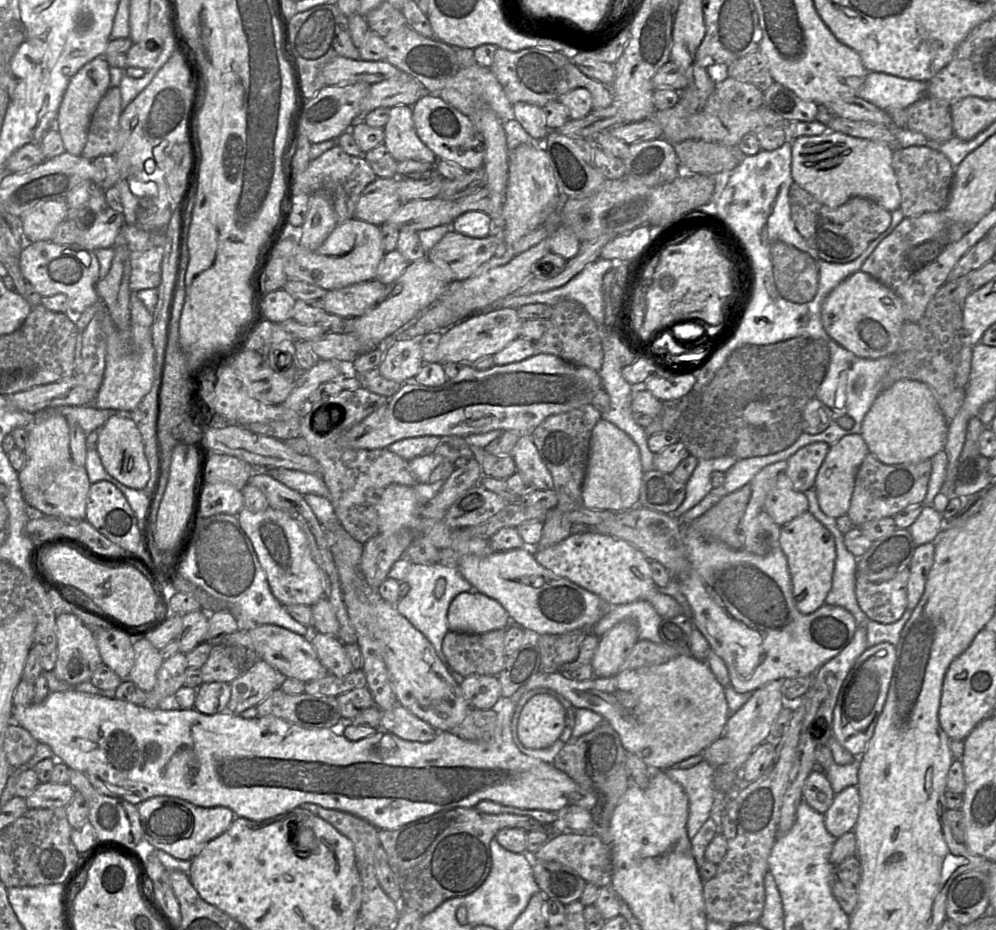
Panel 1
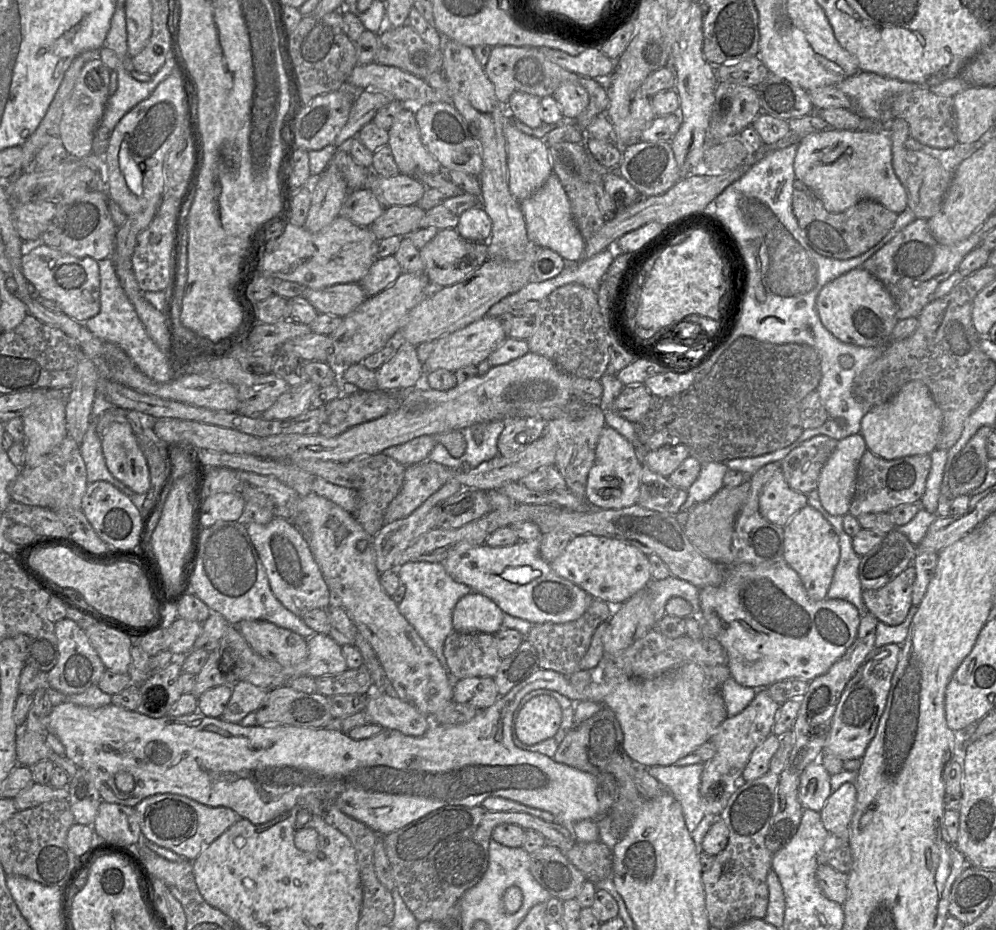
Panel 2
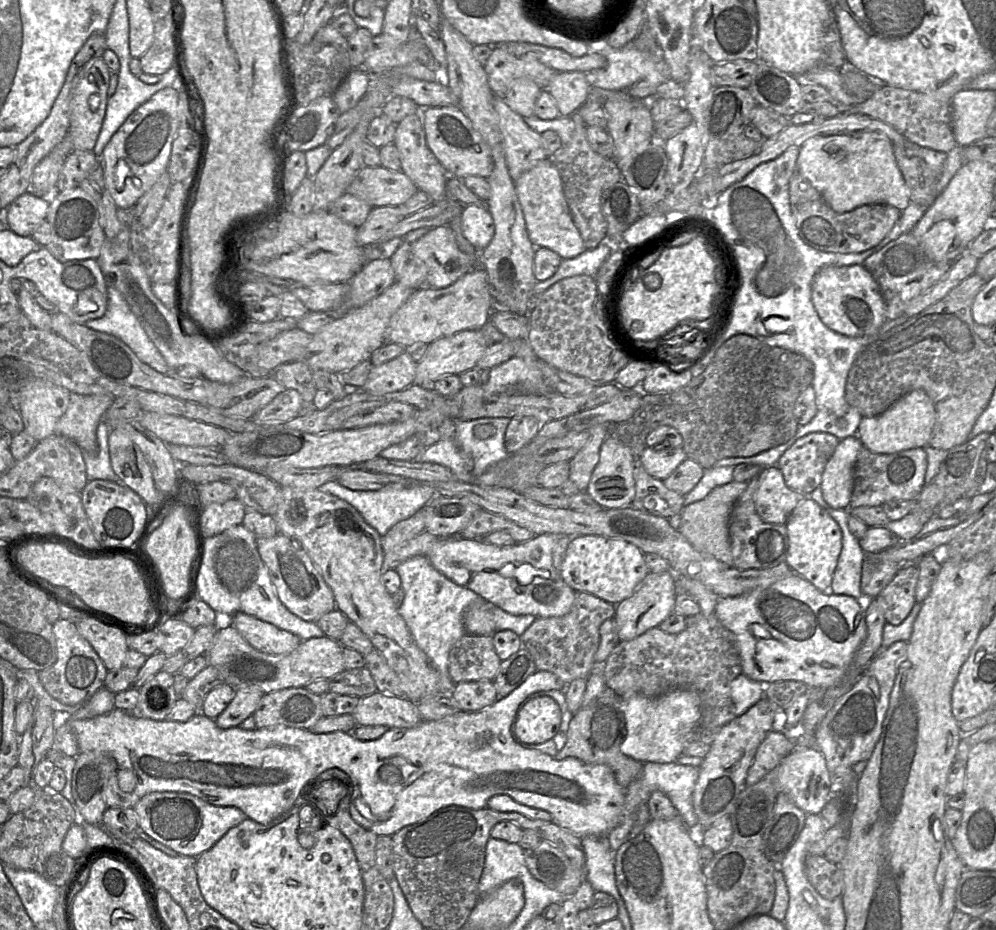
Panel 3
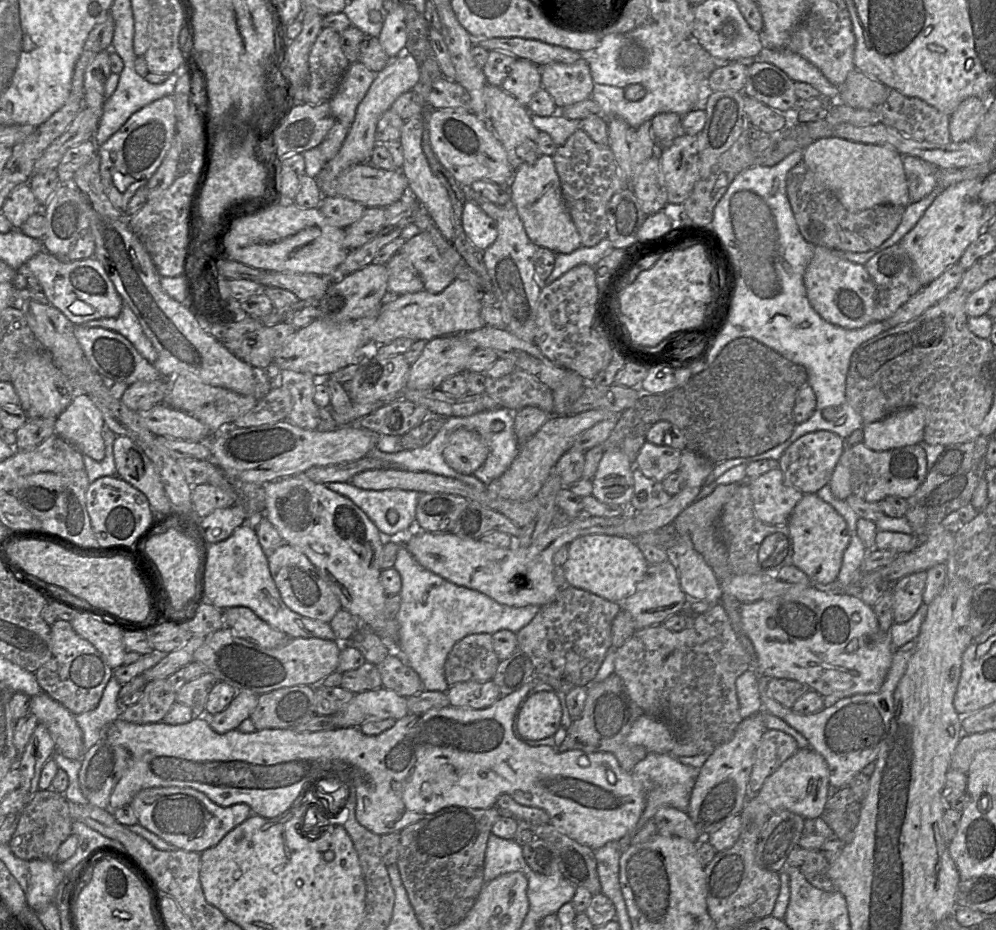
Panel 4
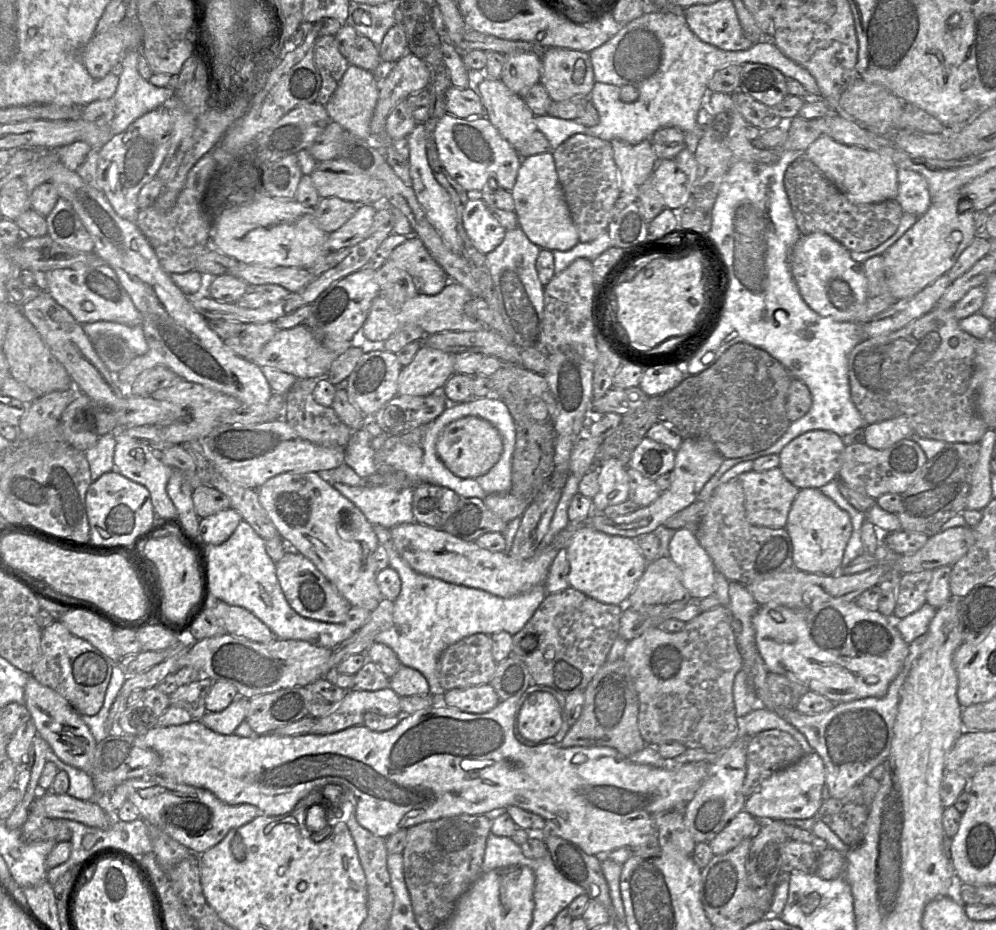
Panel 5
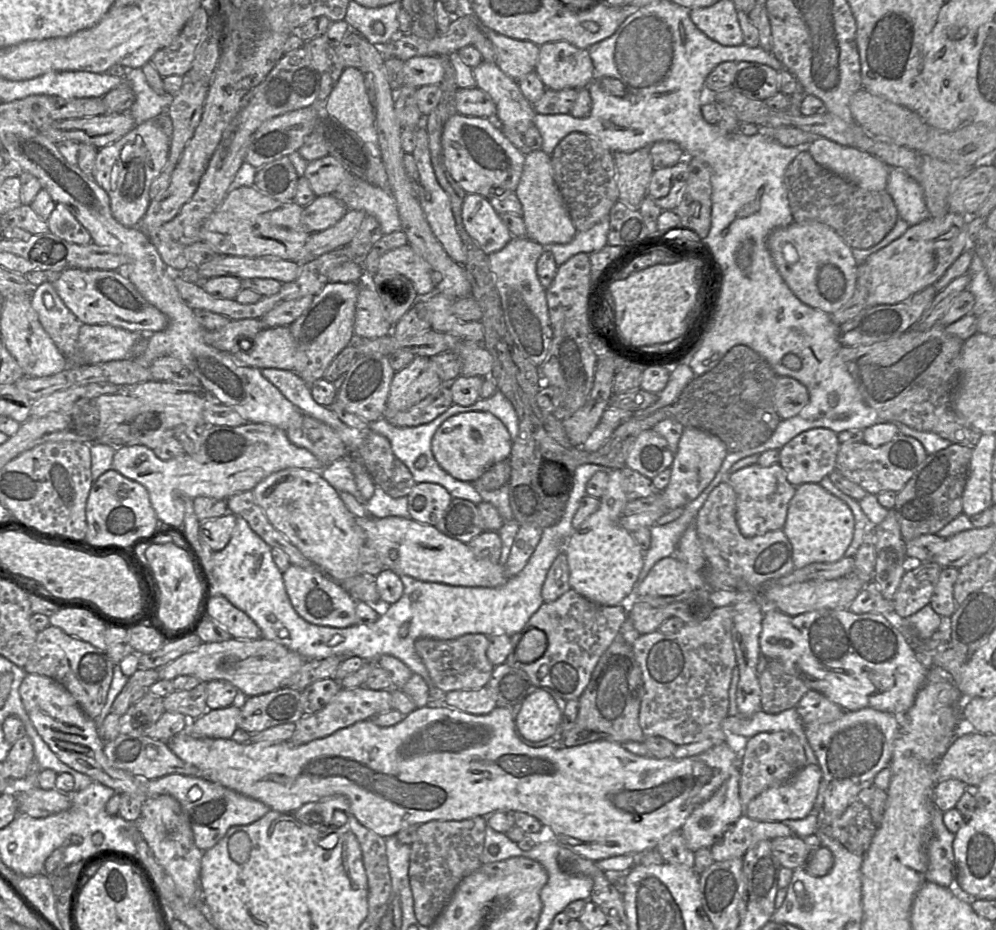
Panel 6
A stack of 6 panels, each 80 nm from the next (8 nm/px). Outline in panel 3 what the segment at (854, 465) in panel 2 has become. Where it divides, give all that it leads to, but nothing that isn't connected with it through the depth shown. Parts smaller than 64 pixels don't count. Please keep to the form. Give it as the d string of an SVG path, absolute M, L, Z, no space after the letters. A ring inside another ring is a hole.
M855 435L843 438L827 461L819 487L831 508L850 509L854 465L862 447L862 442Z

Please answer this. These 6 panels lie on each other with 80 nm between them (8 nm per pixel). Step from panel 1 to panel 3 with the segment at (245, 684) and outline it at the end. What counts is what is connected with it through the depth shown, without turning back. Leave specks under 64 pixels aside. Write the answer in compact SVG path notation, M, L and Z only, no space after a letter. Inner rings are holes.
M235 688L235 696L224 711L215 718L221 729L239 727L248 717L252 716L264 693L258 689Z

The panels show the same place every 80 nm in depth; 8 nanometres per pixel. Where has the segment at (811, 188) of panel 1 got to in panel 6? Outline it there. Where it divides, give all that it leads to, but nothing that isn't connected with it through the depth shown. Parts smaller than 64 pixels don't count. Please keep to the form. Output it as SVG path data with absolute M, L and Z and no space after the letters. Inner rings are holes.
M816 138L807 145L814 161L823 168L869 191L886 190L891 167L867 152Z

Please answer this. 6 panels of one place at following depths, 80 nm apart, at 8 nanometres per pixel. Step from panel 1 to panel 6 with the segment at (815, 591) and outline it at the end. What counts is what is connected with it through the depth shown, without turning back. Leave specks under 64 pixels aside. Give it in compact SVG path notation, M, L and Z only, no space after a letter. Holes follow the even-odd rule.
M819 483L797 486L782 529L792 545L795 569L811 563L834 563L844 558L853 539L854 526L854 516L847 504L830 494Z

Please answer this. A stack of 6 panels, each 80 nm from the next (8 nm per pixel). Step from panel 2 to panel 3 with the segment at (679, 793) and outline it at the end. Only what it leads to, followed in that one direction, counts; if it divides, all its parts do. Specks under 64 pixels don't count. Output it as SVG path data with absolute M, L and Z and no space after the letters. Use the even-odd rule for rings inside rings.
M678 762L643 763L642 771L639 778L633 780L628 785L626 790L625 802L630 809L630 815L631 811L634 810L639 803L648 803L652 792L661 791L669 797L673 806L679 812L679 816L688 827L691 837L700 847L701 845L703 845L703 834L705 829L707 828L704 828L699 824L698 817L693 806L693 792L698 777L699 768L694 766L680 765L678 764Z

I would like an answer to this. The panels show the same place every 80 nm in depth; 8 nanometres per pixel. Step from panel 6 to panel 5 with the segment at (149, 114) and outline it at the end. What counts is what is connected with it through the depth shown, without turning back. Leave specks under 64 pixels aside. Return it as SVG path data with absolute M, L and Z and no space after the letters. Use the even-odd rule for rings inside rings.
M131 49L125 54L121 61L123 71L119 76L117 89L112 97L115 102L115 115L109 124L114 135L125 131L130 124L144 114L159 107L167 106L173 100L173 95L177 86L177 76L172 76L172 80L165 87L158 87L151 84L138 72L137 64L140 56L140 49Z

